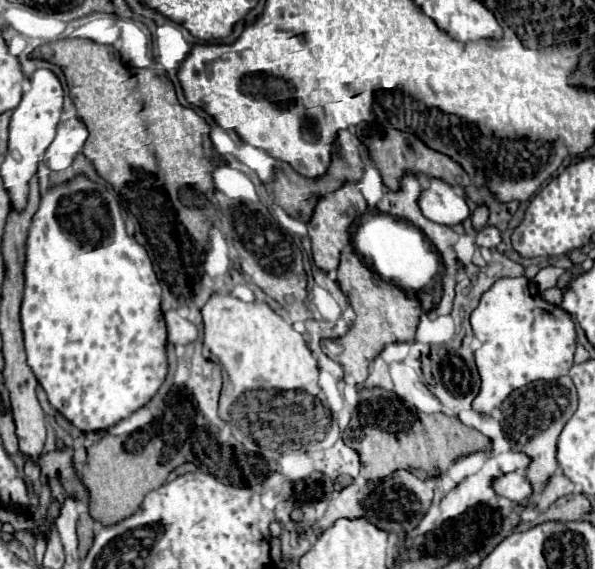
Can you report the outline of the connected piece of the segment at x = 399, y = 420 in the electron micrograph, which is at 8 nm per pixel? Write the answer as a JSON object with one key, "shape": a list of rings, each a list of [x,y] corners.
{"shape":[[[384,389],[360,391],[358,415],[346,429],[344,441],[346,445],[350,445],[360,453],[362,461],[360,475],[368,481],[384,479],[398,469],[406,469],[422,481],[434,479],[442,471],[446,471],[450,463],[478,451],[488,451],[492,447],[492,441],[488,437],[484,439],[480,431],[462,425],[458,417],[448,417],[442,413],[436,415],[412,413],[410,409],[404,407],[404,403],[396,397],[396,393]]]}

